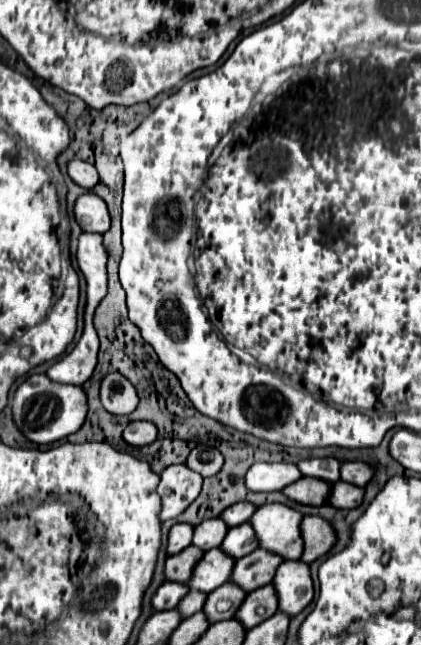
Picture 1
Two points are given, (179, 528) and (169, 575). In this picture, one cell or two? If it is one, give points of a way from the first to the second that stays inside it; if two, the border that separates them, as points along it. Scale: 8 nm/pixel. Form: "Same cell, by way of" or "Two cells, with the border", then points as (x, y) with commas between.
Two cells, with the border (169, 556), (176, 555), (176, 553), (183, 551), (184, 549), (186, 549), (186, 547), (189, 547), (192, 544)

